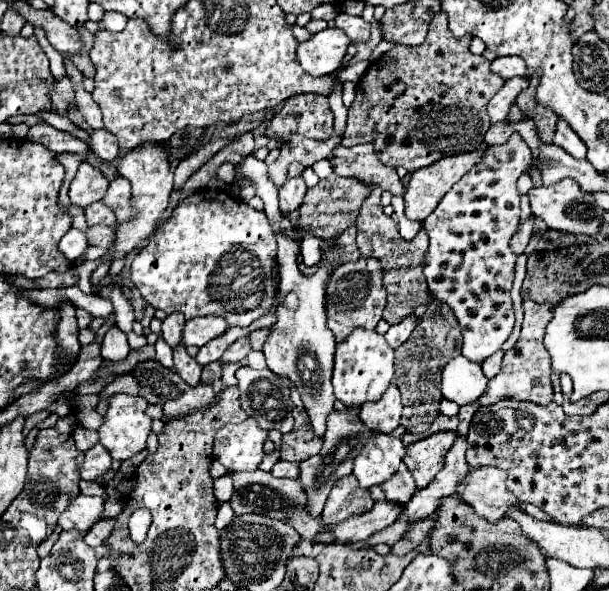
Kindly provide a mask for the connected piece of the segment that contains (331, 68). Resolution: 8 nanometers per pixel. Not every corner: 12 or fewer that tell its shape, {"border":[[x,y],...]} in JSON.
{"border":[[337,27],[299,43],[299,63],[313,77],[341,67],[349,37]]}

